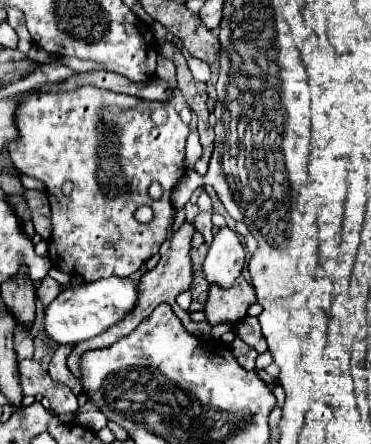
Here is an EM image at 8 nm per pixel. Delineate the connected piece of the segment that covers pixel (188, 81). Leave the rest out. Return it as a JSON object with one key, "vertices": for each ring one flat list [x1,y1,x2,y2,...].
{"vertices":[[174,45,174,65,178,69,178,89,182,91,188,107,198,115,198,133,200,133,200,143,204,147,202,157,196,161,194,171,198,175,204,175,208,171,208,161,212,155,212,141,214,141,214,131,208,127,208,107,206,107,206,83,200,83,192,77,188,63,184,59,184,55,180,53,180,49]]}

